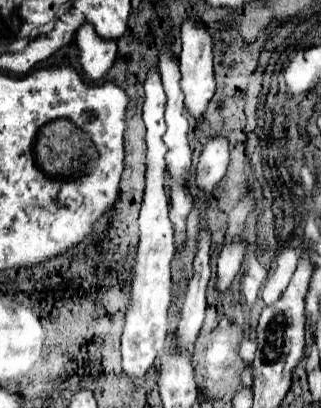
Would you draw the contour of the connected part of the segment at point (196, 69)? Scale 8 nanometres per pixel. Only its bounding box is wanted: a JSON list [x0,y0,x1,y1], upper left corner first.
[180,22,216,132]

